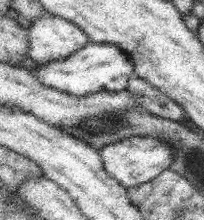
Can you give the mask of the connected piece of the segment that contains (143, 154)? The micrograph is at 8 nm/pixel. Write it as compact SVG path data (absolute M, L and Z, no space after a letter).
M155 136L130 137L113 144L106 145L102 150L105 169L110 176L121 182L126 188L137 187L142 183L153 181L164 171L171 170L174 162L174 149L163 138Z

